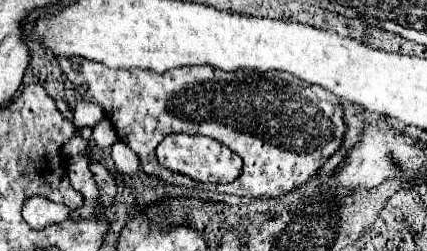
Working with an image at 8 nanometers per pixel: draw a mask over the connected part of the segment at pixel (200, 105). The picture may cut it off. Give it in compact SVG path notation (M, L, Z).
M58 57L60 69L72 81L74 87L88 85L86 99L102 107L104 115L112 123L120 141L124 141L140 159L140 169L148 175L160 177L172 185L192 187L192 179L182 173L172 173L170 169L160 169L156 161L156 145L168 133L190 133L190 135L206 135L216 141L226 143L228 149L238 153L244 161L242 175L228 185L216 185L216 191L240 197L280 197L302 183L306 183L340 147L344 135L342 107L336 95L322 89L320 85L308 85L294 75L284 71L220 71L210 65L202 67L180 67L166 73L154 73L148 69L108 69L102 63L80 59L80 73L72 71L72 63L76 57Z

